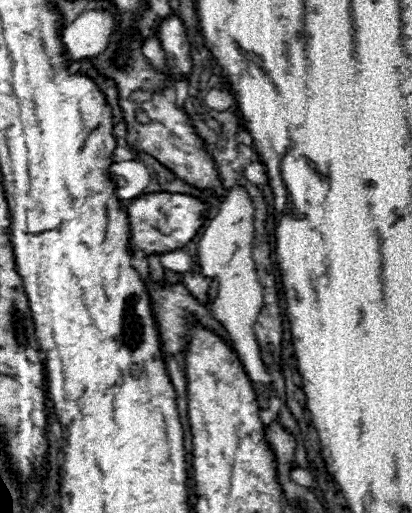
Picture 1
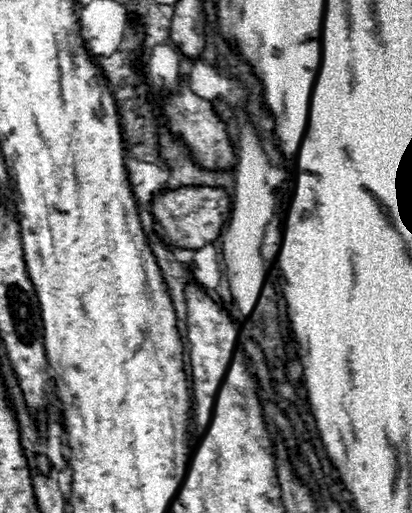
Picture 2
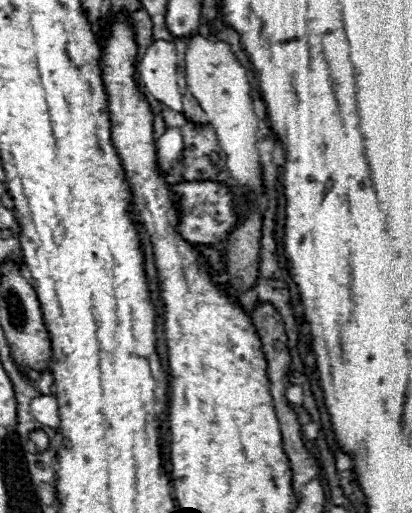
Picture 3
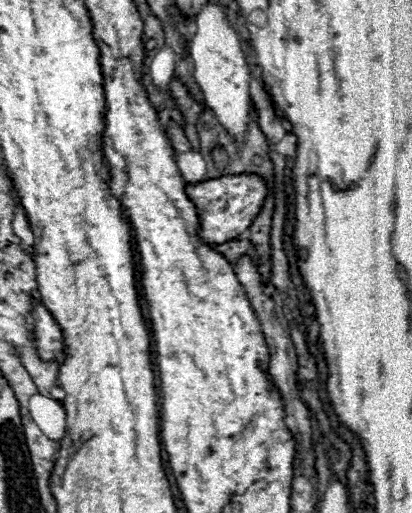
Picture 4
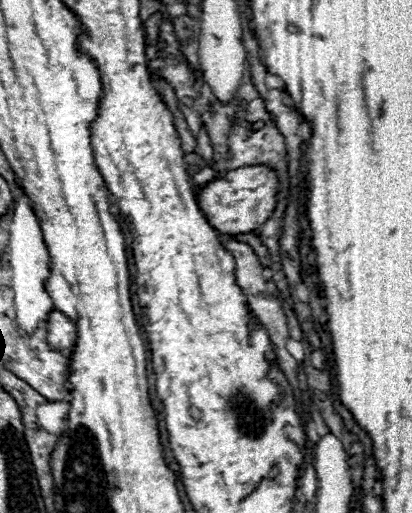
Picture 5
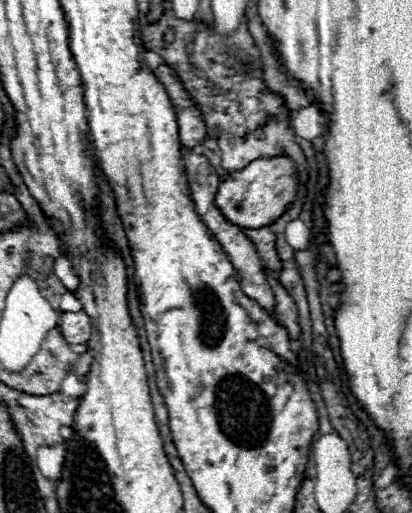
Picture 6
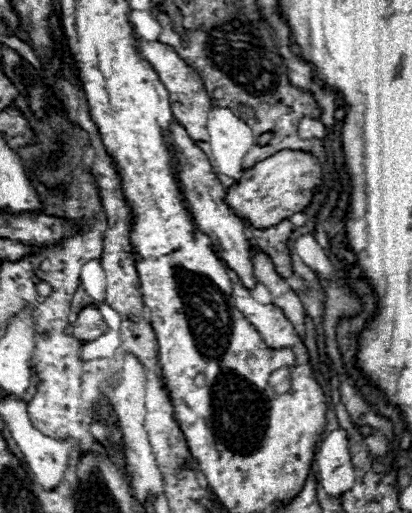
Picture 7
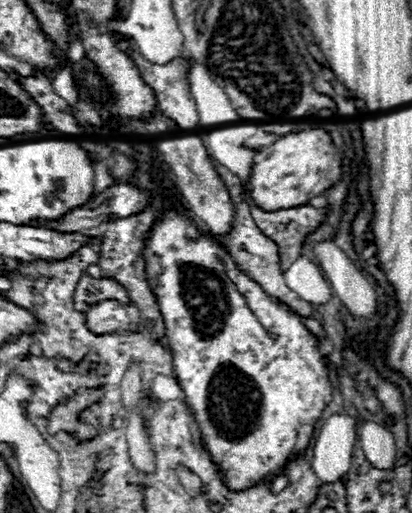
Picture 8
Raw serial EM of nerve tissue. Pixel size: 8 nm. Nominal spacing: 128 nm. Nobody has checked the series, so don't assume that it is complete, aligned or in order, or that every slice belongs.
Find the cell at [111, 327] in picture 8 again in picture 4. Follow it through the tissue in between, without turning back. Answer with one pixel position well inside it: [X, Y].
[50, 338]

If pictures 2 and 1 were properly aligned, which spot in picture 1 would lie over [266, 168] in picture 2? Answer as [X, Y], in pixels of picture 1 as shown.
[254, 165]

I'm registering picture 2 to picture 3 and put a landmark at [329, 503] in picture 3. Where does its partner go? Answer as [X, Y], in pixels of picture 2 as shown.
[323, 502]

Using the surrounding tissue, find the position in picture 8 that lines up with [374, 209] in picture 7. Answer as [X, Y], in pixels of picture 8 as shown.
[372, 198]

